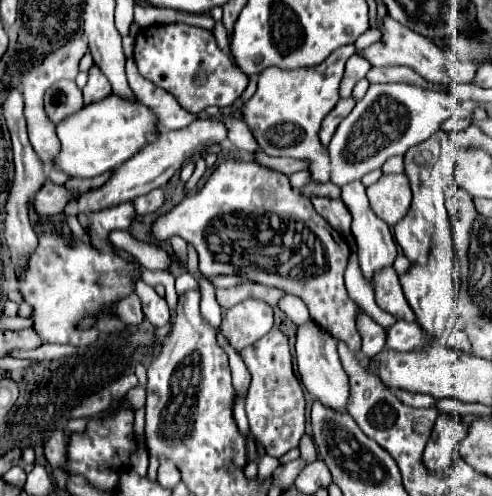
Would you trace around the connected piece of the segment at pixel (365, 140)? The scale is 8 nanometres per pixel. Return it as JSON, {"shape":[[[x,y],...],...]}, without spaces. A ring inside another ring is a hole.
{"shape":[[[406,83],[370,85],[362,101],[354,105],[350,115],[338,125],[330,145],[330,181],[344,187],[362,179],[366,173],[380,169],[390,157],[404,155],[410,147],[426,141],[440,129],[440,123],[452,115],[468,117],[450,93],[438,93]]]}

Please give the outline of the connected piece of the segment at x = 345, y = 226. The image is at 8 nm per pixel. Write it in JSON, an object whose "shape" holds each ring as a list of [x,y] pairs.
{"shape":[[[310,197],[314,209],[342,235],[350,235],[350,221],[352,215],[348,211],[348,207],[338,201],[338,199],[330,199],[330,197]]]}

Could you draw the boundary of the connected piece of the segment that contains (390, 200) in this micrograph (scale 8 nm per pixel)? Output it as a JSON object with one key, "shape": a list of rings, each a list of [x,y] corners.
{"shape":[[[404,173],[382,175],[374,185],[366,189],[372,211],[388,225],[396,225],[410,207],[410,183]]]}

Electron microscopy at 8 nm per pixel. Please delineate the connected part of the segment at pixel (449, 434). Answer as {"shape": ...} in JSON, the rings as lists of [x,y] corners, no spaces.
{"shape":[[[450,413],[438,415],[432,429],[432,437],[422,455],[422,463],[428,473],[440,473],[450,465],[456,453],[456,445],[464,437],[464,429],[466,425],[462,421],[456,421]]]}

